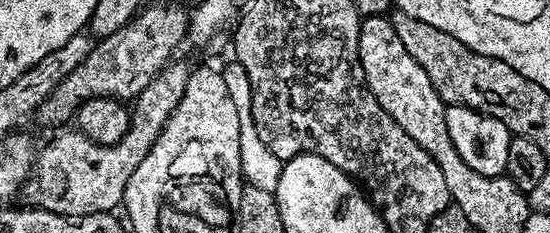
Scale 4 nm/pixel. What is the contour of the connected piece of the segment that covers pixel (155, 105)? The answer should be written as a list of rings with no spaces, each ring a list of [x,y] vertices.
[[[170,63],[156,74],[147,89],[133,100],[131,125],[116,144],[98,144],[84,132],[60,131],[34,158],[34,167],[24,181],[21,196],[32,208],[44,208],[58,216],[88,216],[102,212],[114,213],[123,203],[125,186],[133,178],[133,170],[141,166],[141,158],[149,154],[153,142],[167,125],[167,120],[177,110],[185,94],[189,68],[183,64]]]

